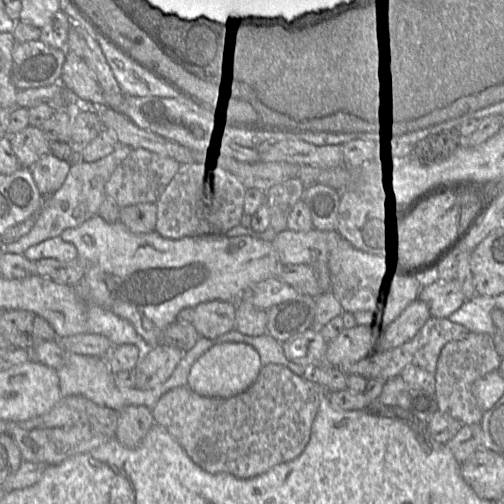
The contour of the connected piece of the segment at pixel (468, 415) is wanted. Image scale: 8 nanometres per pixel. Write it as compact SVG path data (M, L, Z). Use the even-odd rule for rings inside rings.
M470 332L466 337L446 344L437 361L436 398L439 411L459 420L463 425L479 424L484 411L472 392L474 382L499 369L502 357L495 349L493 336Z

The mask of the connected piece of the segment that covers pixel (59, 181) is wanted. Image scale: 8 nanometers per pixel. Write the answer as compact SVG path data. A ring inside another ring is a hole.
M50 152L30 168L35 184L43 197L52 195L62 186L69 169L68 161L60 160Z

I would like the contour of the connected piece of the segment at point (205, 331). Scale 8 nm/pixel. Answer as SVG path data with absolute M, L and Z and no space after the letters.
M214 300L194 307L192 326L206 338L217 338L235 330L235 301Z

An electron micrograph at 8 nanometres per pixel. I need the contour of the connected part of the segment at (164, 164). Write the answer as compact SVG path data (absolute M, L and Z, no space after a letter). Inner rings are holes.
M146 149L132 150L106 182L106 197L115 200L120 208L140 203L156 203L180 166L181 164L176 160Z

